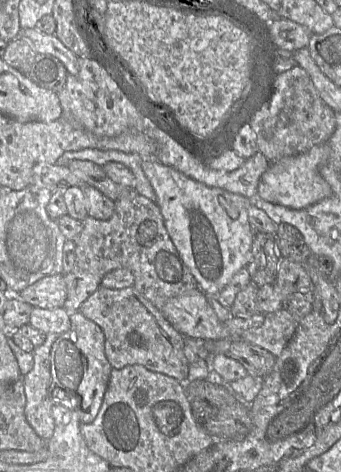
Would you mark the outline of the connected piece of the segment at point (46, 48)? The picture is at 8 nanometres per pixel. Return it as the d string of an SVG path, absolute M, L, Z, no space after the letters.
M30 28L21 29L16 38L29 39L30 45L37 54L49 54L56 57L63 63L68 74L78 73L78 57L55 34L48 35L36 28Z

